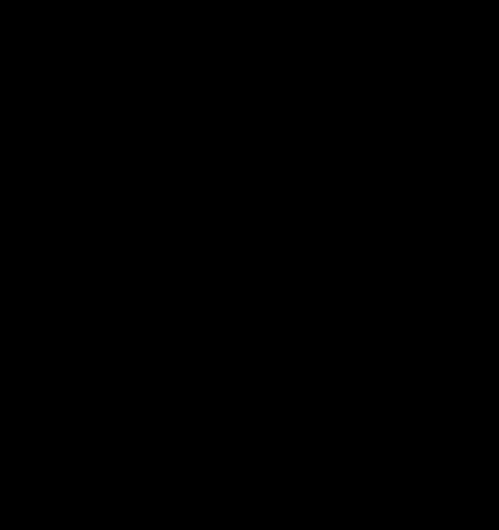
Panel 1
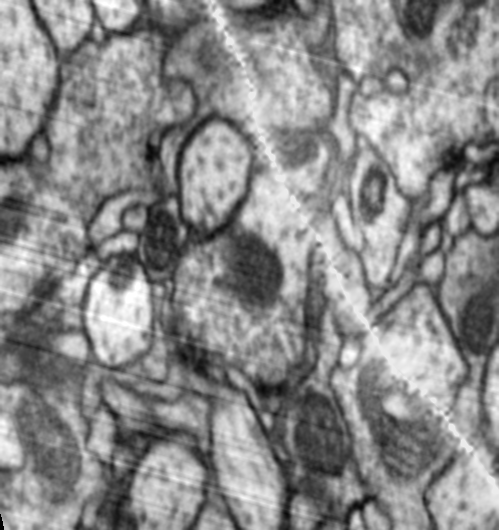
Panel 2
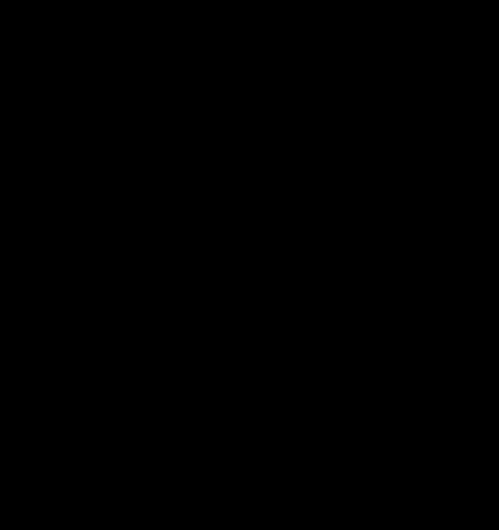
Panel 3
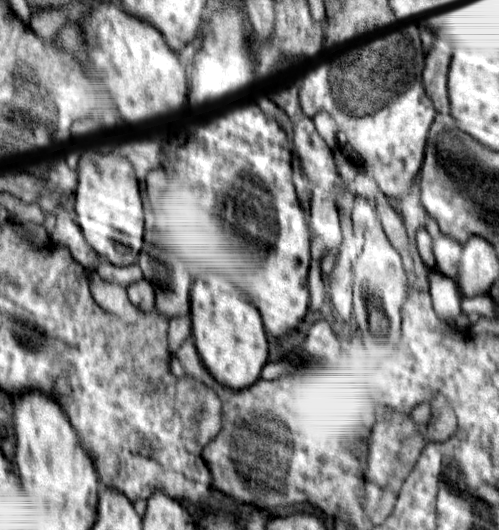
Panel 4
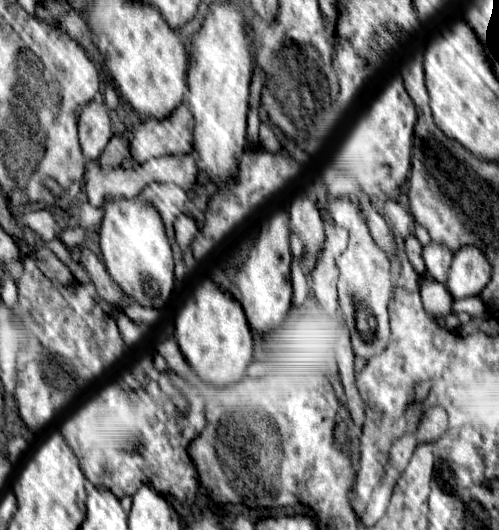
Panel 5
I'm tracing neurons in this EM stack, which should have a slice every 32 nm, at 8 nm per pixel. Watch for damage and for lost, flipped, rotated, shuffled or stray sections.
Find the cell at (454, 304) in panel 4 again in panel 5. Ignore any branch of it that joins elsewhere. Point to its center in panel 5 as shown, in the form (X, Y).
(436, 295)

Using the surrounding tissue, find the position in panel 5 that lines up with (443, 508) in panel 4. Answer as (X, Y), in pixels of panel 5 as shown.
(436, 508)

